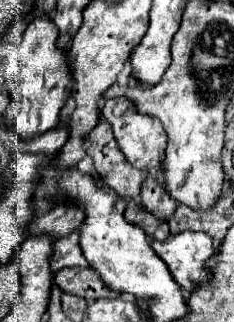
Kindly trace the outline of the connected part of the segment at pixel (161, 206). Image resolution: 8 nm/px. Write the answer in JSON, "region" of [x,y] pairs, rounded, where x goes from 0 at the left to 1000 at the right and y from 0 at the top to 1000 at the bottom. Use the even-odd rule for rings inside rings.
{"region":[[[641,534],[632,553],[615,559],[598,615],[607,615],[615,652],[632,652],[667,677],[718,683],[752,658],[752,621],[718,609],[718,596],[701,590],[701,571],[675,559],[658,534]]]}

